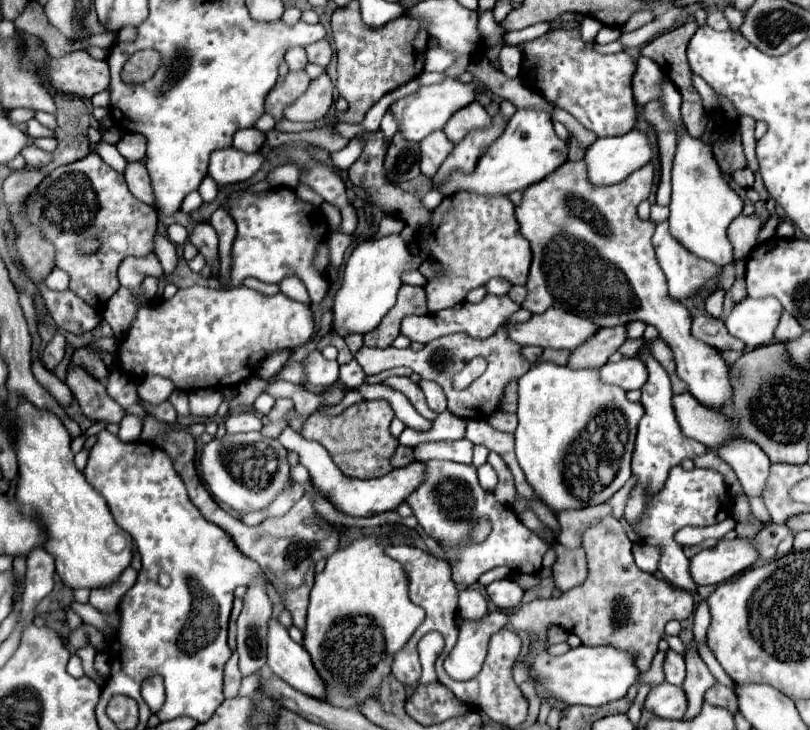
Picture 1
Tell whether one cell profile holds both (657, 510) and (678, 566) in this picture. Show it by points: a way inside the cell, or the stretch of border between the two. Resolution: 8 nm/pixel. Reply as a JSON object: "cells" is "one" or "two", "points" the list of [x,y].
{"cells":"one","points":[[678,558]]}

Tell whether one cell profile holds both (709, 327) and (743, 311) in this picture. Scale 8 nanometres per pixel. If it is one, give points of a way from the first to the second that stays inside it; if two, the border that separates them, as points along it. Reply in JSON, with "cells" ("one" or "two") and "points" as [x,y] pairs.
{"cells":"two","points":[[723,319],[728,332],[737,339],[743,340],[748,350]]}

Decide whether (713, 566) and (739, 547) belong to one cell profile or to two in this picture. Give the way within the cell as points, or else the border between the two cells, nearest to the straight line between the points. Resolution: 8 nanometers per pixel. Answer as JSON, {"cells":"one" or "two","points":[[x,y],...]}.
{"cells":"one","points":[[728,554]]}

